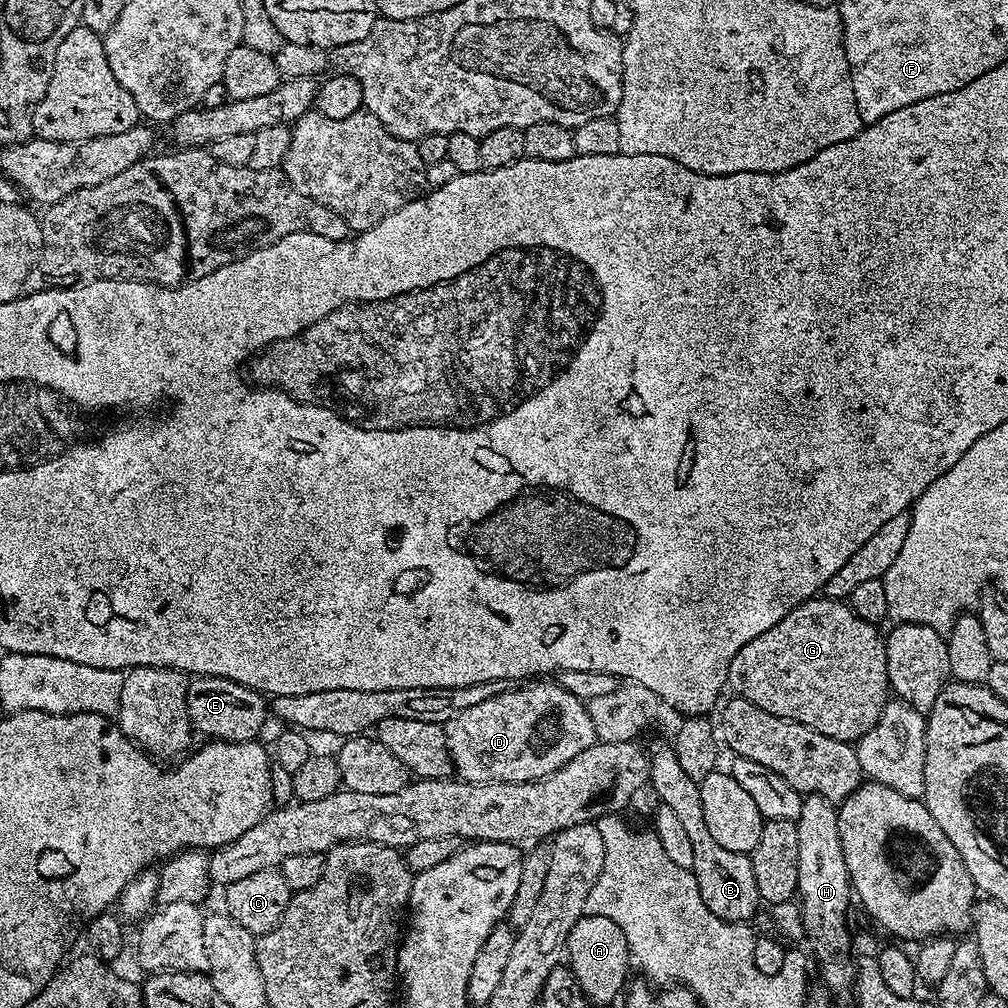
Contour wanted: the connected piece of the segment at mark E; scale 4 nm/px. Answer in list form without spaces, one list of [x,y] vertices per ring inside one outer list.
[[[197,676],[188,683],[187,712],[193,729],[206,738],[228,743],[256,740],[270,714],[265,695],[225,676]]]

